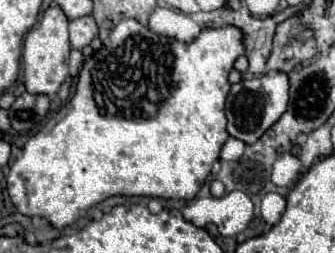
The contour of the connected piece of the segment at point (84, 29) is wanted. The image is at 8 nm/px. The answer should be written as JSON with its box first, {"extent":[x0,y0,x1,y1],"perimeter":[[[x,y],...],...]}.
{"extent":[69,16,97,50],"perimeter":[[[83,16],[81,20],[69,22],[69,34],[71,34],[71,48],[81,50],[91,44],[91,40],[97,36],[97,24],[93,16]]]}

